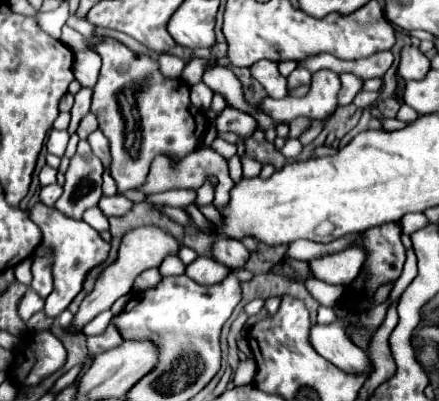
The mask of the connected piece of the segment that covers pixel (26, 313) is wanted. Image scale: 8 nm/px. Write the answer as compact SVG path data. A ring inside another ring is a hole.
M31 288L21 299L21 305L19 305L19 315L23 321L27 322L32 316L33 313L43 310L45 305L45 300L41 299L37 293L35 293Z

